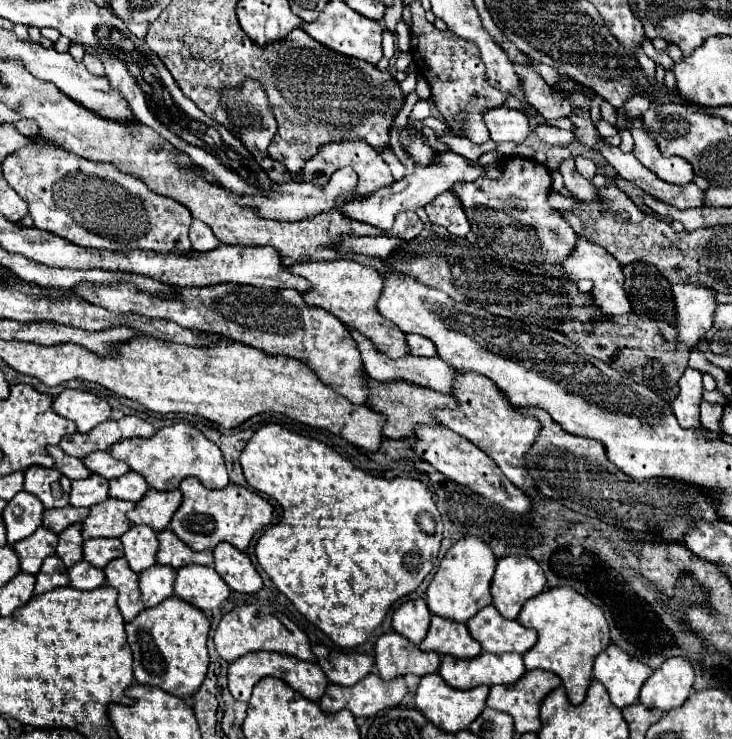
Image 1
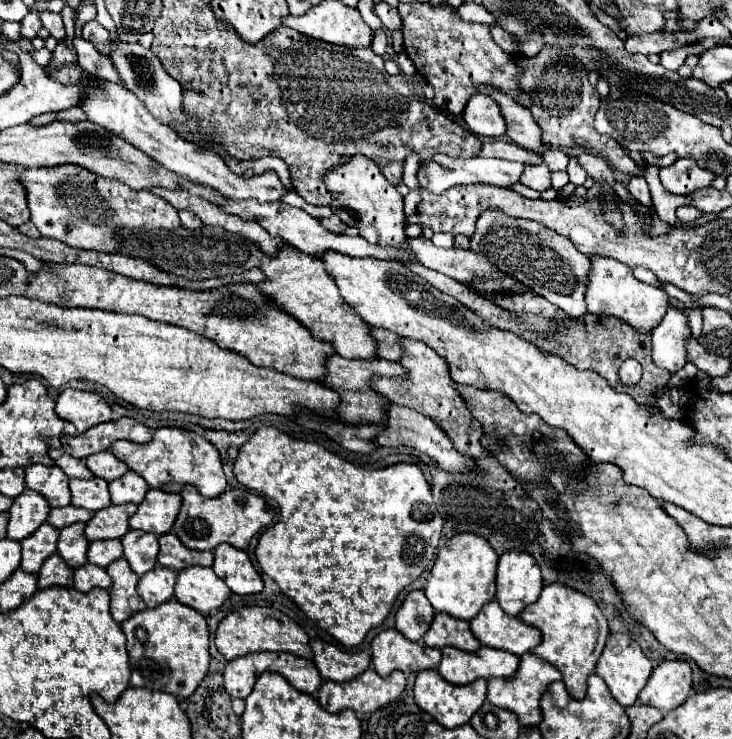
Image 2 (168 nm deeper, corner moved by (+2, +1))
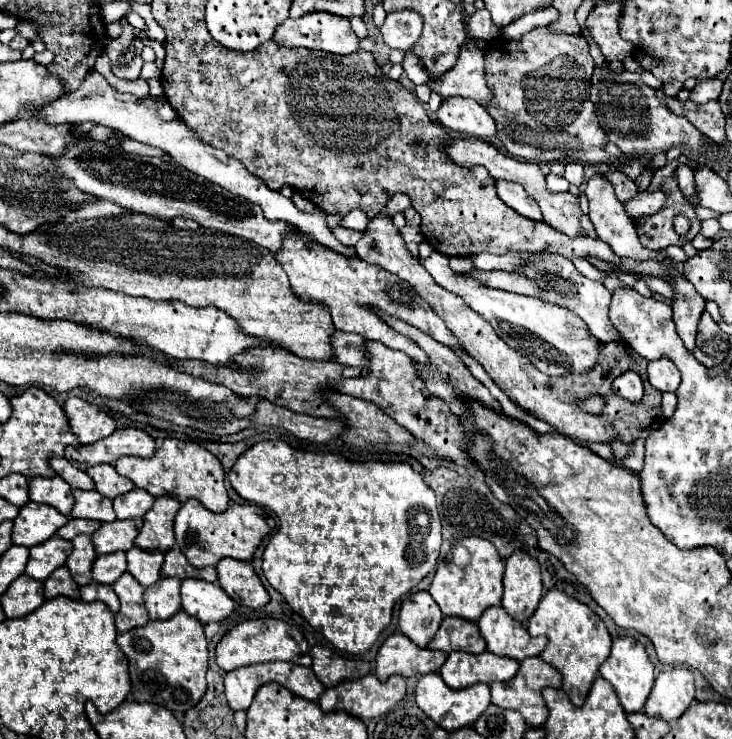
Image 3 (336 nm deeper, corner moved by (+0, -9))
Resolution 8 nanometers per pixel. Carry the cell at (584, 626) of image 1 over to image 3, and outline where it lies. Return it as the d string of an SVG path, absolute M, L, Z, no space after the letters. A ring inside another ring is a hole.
M550 590L544 594L540 606L528 620L528 632L530 636L548 636L548 646L544 648L540 658L562 674L562 690L576 706L582 706L582 702L586 702L588 698L592 682L598 676L600 664L610 654L612 638L606 624L586 604L566 596L564 592Z

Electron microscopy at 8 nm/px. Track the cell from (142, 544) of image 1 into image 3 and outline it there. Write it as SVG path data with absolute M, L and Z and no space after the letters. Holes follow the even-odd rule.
M138 546L126 552L128 572L146 588L152 586L160 578L160 566L164 562L164 554L160 550L142 550Z

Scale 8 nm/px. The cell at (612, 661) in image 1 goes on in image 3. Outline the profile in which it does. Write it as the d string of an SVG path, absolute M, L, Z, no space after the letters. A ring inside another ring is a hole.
M628 636L616 638L612 642L612 652L606 658L606 662L600 666L600 676L612 684L622 708L628 714L630 712L640 712L644 708L646 698L648 698L648 694L654 686L654 666L648 660L648 654L646 654L644 646L640 642L636 642L634 638L628 638Z

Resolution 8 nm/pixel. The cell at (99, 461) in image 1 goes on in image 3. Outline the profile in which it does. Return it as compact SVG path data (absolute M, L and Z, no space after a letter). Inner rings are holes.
M98 464L86 472L92 476L96 490L106 498L116 498L134 488L132 482L128 482L128 478L120 476L112 464Z

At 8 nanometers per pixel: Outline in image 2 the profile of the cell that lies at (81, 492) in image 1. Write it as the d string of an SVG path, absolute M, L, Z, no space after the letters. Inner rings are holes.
M90 478L90 480L70 480L70 490L72 490L72 504L86 508L86 510L102 510L110 506L110 492L108 492L108 482L102 478Z

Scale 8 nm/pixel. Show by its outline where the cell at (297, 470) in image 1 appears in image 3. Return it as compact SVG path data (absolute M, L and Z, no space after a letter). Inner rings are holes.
M264 440L264 442L254 444L248 452L244 452L238 458L238 462L228 472L228 480L230 480L232 488L244 500L254 502L258 506L266 506L278 514L280 528L268 540L268 546L266 546L264 556L262 556L264 576L270 582L270 586L276 588L284 596L284 600L290 604L290 608L294 612L298 612L302 618L306 618L306 622L314 630L322 632L324 638L328 642L332 642L340 652L346 652L346 654L366 652L378 640L380 632L390 624L396 600L400 600L404 594L412 592L416 588L416 584L422 578L426 578L438 564L442 538L440 538L440 516L438 516L438 508L436 508L436 498L434 498L432 488L424 482L424 478L418 472L414 472L412 466L406 462L390 462L390 464L384 464L384 462L348 462L346 458L336 456L336 454L314 454L314 452L296 450L282 440Z

